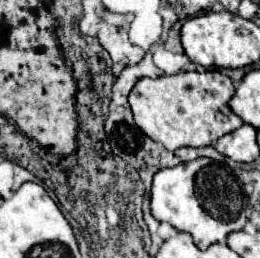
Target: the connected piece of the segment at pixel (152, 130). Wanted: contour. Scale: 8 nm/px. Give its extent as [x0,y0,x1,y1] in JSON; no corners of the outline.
[128,71,244,151]

